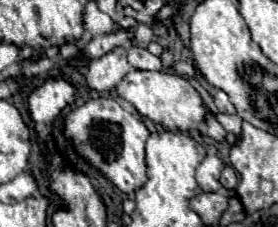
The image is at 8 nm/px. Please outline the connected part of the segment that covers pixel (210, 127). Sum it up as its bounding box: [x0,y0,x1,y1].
[204,114,226,142]

